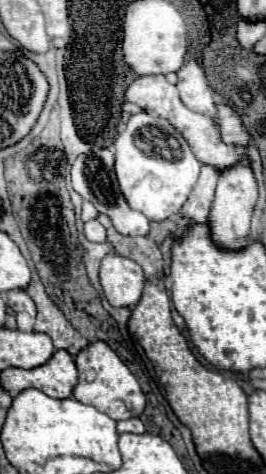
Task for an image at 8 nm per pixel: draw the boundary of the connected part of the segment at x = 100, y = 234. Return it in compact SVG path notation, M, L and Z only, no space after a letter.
M96 219L84 223L84 233L86 233L88 241L96 241L96 243L104 243L106 241L106 229Z

